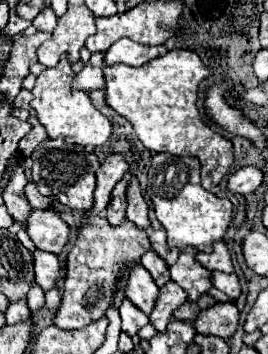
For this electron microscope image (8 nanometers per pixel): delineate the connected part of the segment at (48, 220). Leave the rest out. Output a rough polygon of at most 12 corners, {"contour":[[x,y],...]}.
{"contour":[[33,210],[27,234],[59,254],[71,228],[57,210]]}

